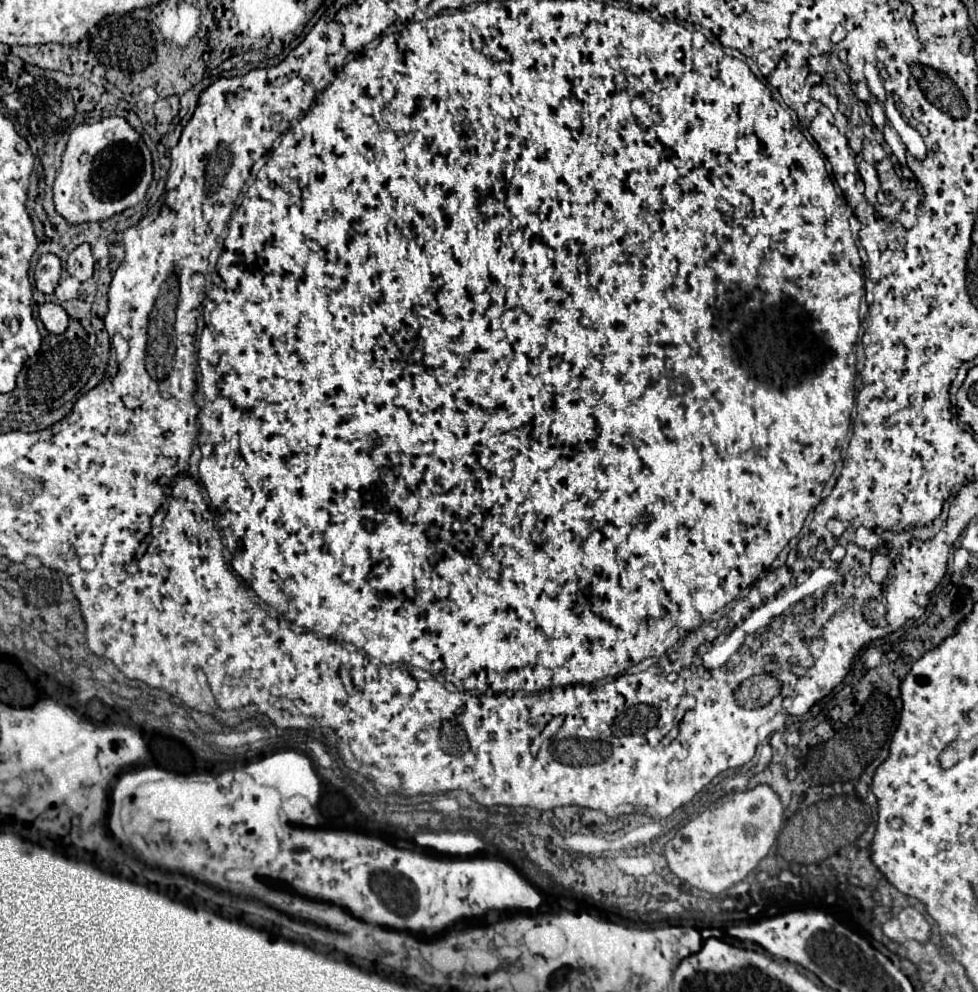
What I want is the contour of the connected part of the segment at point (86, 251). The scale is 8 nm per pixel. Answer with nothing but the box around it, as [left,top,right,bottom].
[67,243,95,281]

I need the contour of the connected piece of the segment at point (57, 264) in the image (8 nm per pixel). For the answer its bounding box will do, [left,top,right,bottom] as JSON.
[35,253,61,295]

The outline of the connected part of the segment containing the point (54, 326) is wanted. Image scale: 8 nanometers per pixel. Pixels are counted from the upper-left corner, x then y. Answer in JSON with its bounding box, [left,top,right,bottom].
[39,303,67,335]

